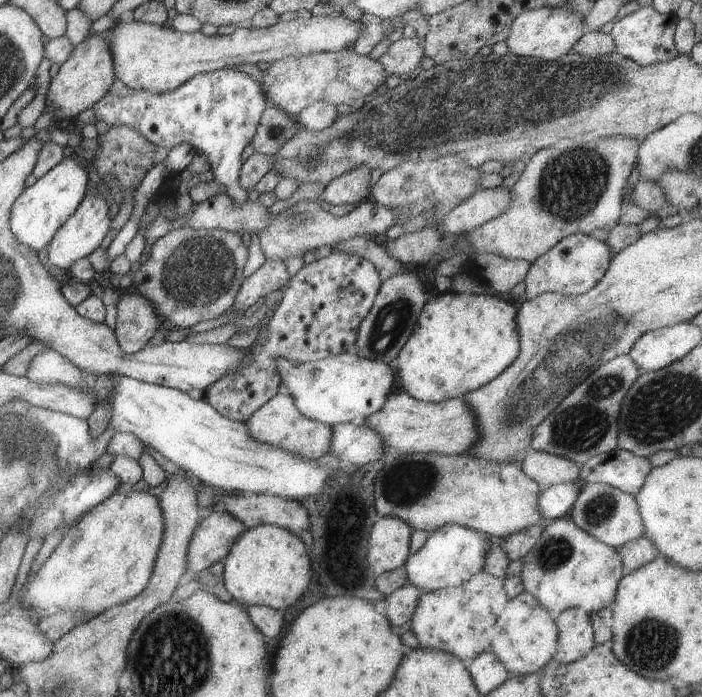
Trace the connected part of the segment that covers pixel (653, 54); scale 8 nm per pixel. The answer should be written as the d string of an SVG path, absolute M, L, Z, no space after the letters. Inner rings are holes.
M641 6L629 16L618 20L610 32L616 49L624 58L628 58L640 66L662 64L670 62L680 56L675 44L675 33L677 30L677 16L664 15L657 12L652 6Z

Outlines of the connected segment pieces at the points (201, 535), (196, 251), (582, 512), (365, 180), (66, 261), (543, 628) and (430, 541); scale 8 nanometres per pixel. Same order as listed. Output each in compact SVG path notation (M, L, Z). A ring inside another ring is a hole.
M226 511L213 512L200 520L187 548L187 570L192 576L226 558L230 547L246 526Z
M181 228L162 236L153 245L153 251L141 269L131 274L133 284L155 307L159 318L169 328L195 330L204 322L218 319L231 309L245 280L244 267L248 259L248 248L244 246L240 234L226 229Z
M582 484L578 498L567 516L595 539L615 549L644 536L645 528L635 497L608 485Z
M356 166L326 185L321 200L334 206L350 203L359 205L371 195L371 188L368 188L370 178L368 166Z
M102 194L92 198L84 197L76 212L70 215L70 218L66 220L49 242L47 246L49 252L48 262L58 266L58 268L69 270L77 260L88 257L93 250L100 247L100 243L104 240L111 223L108 206L108 202Z
M524 591L506 603L495 626L488 628L490 651L498 656L512 676L536 673L552 660L553 646L558 640L558 626L554 616L534 596Z
M445 524L428 537L426 543L405 561L410 585L420 590L437 591L469 581L484 568L485 554L492 544L481 532L455 524Z

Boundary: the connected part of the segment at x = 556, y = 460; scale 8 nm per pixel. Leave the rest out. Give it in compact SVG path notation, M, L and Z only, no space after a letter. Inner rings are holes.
M530 450L517 465L544 489L562 483L579 482L580 465L558 455Z

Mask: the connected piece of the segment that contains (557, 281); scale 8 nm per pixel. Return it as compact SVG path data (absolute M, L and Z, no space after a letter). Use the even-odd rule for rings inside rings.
M588 234L568 236L548 252L538 256L538 259L531 264L525 279L526 293L523 299L532 300L548 292L556 292L564 296L586 294L604 278L614 256L612 248L606 244L606 241L601 242Z

